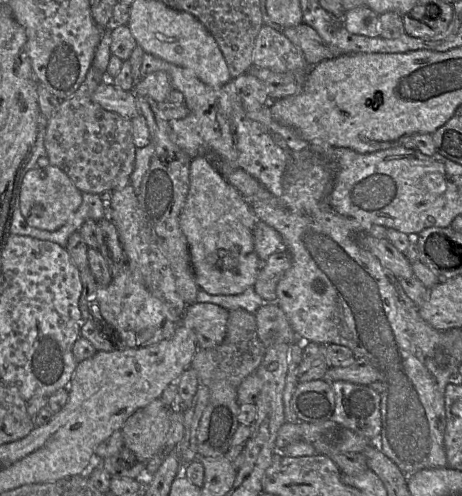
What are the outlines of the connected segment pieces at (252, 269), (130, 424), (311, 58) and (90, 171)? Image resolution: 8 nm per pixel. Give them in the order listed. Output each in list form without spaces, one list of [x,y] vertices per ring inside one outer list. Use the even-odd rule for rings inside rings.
[[[206,156],[191,161],[189,191],[179,216],[179,225],[185,235],[193,272],[198,286],[211,295],[237,295],[253,286],[262,265],[254,248],[253,230],[258,221],[249,203],[214,167]]]
[[[160,398],[136,410],[123,424],[121,431],[124,446],[130,449],[140,462],[147,462],[166,441],[171,428],[171,410]]]
[[[304,23],[283,30],[283,34],[302,51],[305,60],[310,66],[340,56],[334,55],[318,33]]]
[[[92,65],[76,92],[70,98],[62,100],[56,113],[47,119],[48,124],[44,139],[50,165],[65,172],[81,192],[100,196],[107,196],[112,191],[130,183],[137,148],[133,143],[131,120],[115,112],[105,110],[92,100],[94,91],[105,80],[108,80],[107,76]]]

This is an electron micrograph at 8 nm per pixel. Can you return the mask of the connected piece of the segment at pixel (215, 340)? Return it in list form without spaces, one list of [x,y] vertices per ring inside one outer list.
[[[196,302],[187,306],[183,322],[194,331],[199,349],[212,349],[224,340],[228,315],[219,305]]]

